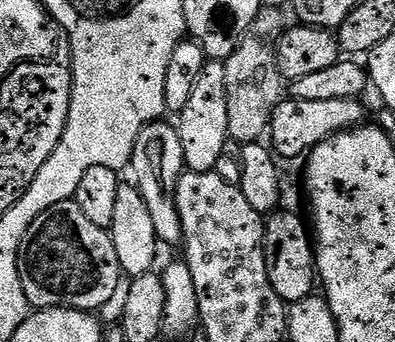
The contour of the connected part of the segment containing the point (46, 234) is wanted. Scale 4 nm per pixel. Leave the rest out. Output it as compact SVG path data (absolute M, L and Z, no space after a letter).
M74 199L42 211L42 215L30 223L18 255L18 275L33 310L97 311L122 289L118 251L114 251L111 232L97 227Z

